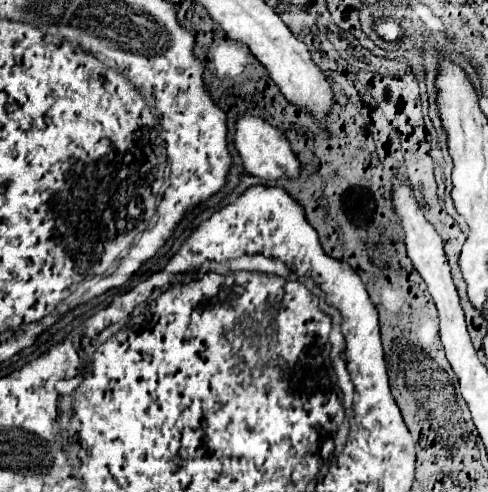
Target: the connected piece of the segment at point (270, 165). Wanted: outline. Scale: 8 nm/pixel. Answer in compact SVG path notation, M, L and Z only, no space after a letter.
M248 114L238 118L236 150L240 152L240 156L244 160L246 172L252 174L252 176L258 176L262 180L278 180L278 178L296 178L296 176L300 176L300 162L298 162L296 154L292 152L286 136L280 130L276 130L274 126L270 126L268 122L264 122L262 118L248 116Z

